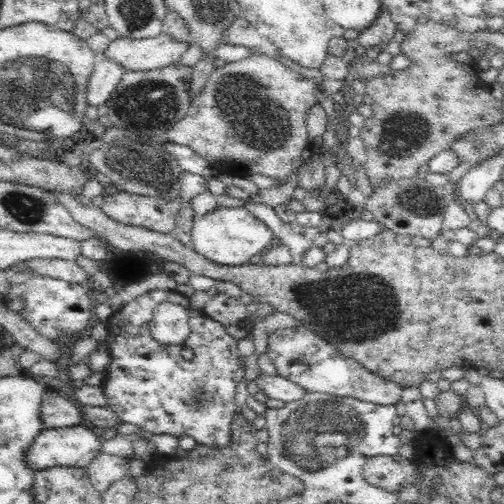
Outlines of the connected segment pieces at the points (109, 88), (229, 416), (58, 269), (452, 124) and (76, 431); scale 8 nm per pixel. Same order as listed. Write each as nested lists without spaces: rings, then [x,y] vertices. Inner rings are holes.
[[[96,53],[95,67],[88,81],[87,103],[92,106],[105,104],[120,84],[124,73],[126,70],[123,66],[102,53]]]
[[[154,290],[138,296],[122,310],[115,312],[106,323],[109,334],[106,342],[112,360],[105,372],[106,382],[102,388],[108,399],[108,408],[116,413],[119,420],[152,434],[172,436],[188,434],[204,447],[222,450],[228,454],[232,442],[231,426],[233,418],[238,414],[236,387],[245,376],[246,367],[244,361],[238,363],[238,358],[242,356],[237,347],[237,340],[224,329],[225,327],[212,321],[203,312],[190,307],[189,298],[182,293],[162,290]],[[162,302],[178,304],[188,312],[190,334],[182,344],[172,346],[160,344],[148,331],[148,323],[153,318],[154,310]],[[185,346],[190,346],[195,351],[194,359],[191,361],[180,357],[180,350]]]
[[[36,258],[36,260],[26,261],[26,269],[34,271],[42,276],[64,280],[73,284],[84,284],[89,277],[82,267],[72,260],[46,260]]]
[[[423,14],[416,18],[416,26],[410,30],[410,32],[406,32],[404,40],[402,40],[401,44],[401,54],[406,56],[411,64],[403,70],[394,71],[390,70],[388,72],[384,72],[382,74],[378,74],[376,76],[372,76],[366,80],[366,90],[367,93],[371,96],[373,102],[371,104],[372,114],[368,116],[368,118],[364,119],[362,127],[359,127],[359,135],[358,137],[364,143],[364,148],[366,151],[366,163],[364,164],[365,170],[369,176],[369,182],[376,186],[376,184],[380,184],[380,182],[386,182],[386,179],[390,178],[412,178],[421,175],[419,168],[427,163],[430,159],[433,159],[439,152],[444,150],[448,150],[451,147],[451,142],[460,135],[465,135],[469,130],[476,130],[478,128],[484,126],[492,126],[497,125],[498,123],[502,123],[502,110],[503,102],[499,99],[495,99],[491,95],[491,84],[485,81],[485,78],[475,69],[468,68],[466,63],[457,61],[453,59],[452,56],[454,54],[459,54],[463,52],[471,52],[474,49],[474,44],[476,41],[476,34],[468,33],[468,32],[460,32],[457,28],[450,26],[448,24],[442,24],[440,22],[436,22],[431,18],[427,18]]]
[[[84,424],[68,426],[64,428],[44,429],[38,433],[34,442],[29,446],[25,454],[25,461],[30,468],[36,471],[52,466],[74,466],[76,468],[85,468],[101,452],[102,438],[95,433],[90,426]]]

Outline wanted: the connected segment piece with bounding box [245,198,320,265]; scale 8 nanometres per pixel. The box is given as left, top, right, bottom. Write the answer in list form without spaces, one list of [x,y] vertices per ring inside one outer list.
[[[250,198],[247,200],[245,207],[256,218],[267,224],[270,230],[273,231],[273,234],[279,237],[282,245],[289,249],[292,258],[291,262],[296,265],[302,265],[303,255],[306,253],[306,250],[313,246],[315,236],[320,233],[318,226],[305,226],[298,223],[298,221],[286,224],[276,214],[276,208],[268,207],[264,204],[261,204],[260,207],[252,205]]]

